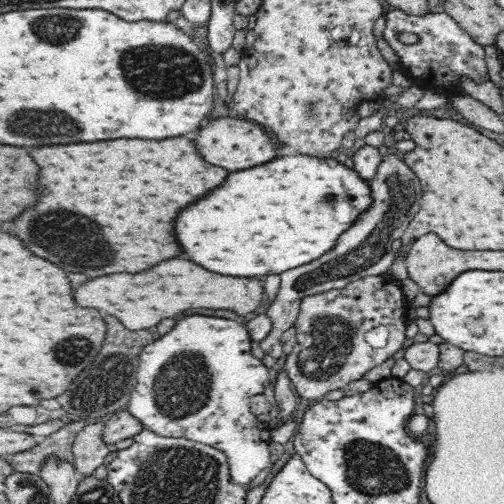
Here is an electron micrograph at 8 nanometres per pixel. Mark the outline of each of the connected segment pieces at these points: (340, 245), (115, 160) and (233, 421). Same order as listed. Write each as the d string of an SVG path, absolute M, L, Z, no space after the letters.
M388 153L382 158L374 178L370 180L369 187L372 204L363 213L360 213L358 220L352 224L352 228L348 228L348 232L344 232L340 236L340 240L336 240L336 246L332 247L331 251L320 256L318 260L312 260L310 264L304 264L300 268L292 268L288 272L280 274L282 278L280 290L278 290L274 302L268 306L266 313L266 316L272 321L272 330L270 330L270 334L266 336L266 339L260 342L260 347L262 347L265 354L278 359L280 363L285 357L281 340L282 336L286 330L289 330L295 324L303 299L306 299L308 296L320 295L333 289L342 289L356 280L361 280L368 276L381 276L390 271L392 262L394 262L395 252L391 247L391 242L401 238L406 232L408 224L412 222L413 216L419 211L420 197L422 196L421 182L417 178L416 173L403 161L401 155Z
M188 138L170 140L108 140L96 144L36 146L30 156L40 166L38 204L12 220L12 234L30 248L34 256L92 278L112 272L142 272L182 252L172 238L172 218L226 178L224 168L200 160Z
M184 316L172 332L146 346L139 352L135 378L137 383L130 394L127 411L144 428L165 437L183 438L221 450L229 462L230 480L250 484L270 463L270 427L251 411L251 396L263 393L270 386L270 368L252 355L246 325L236 320L216 316Z

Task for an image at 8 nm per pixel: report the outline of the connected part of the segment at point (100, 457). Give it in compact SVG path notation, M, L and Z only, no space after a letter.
M104 423L88 424L74 439L72 463L81 478L94 474L94 470L112 456L102 439L103 430Z

